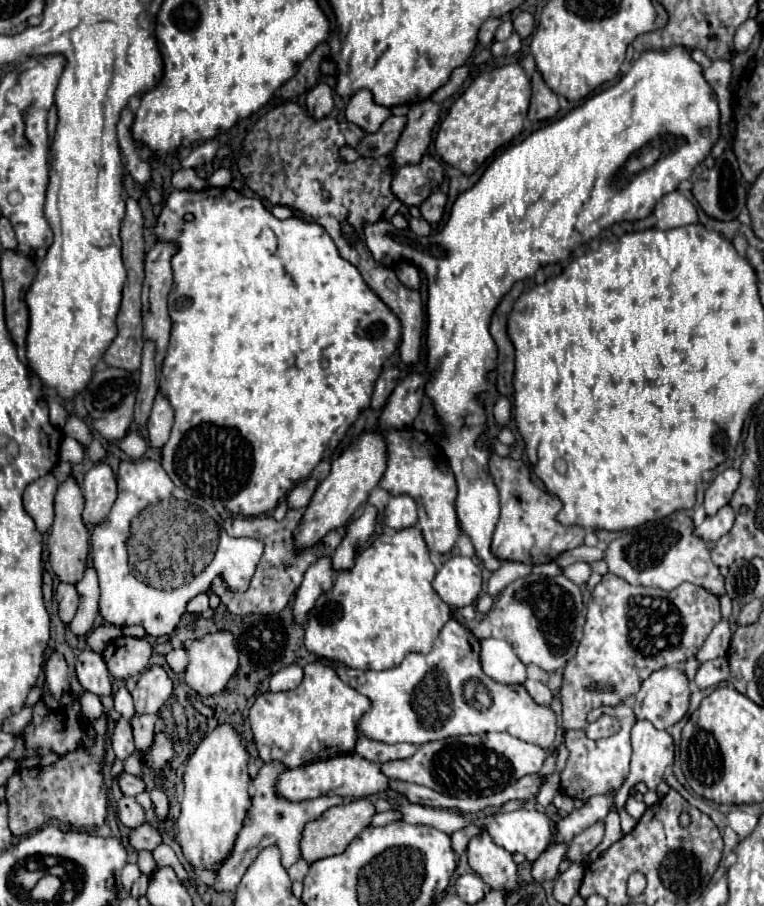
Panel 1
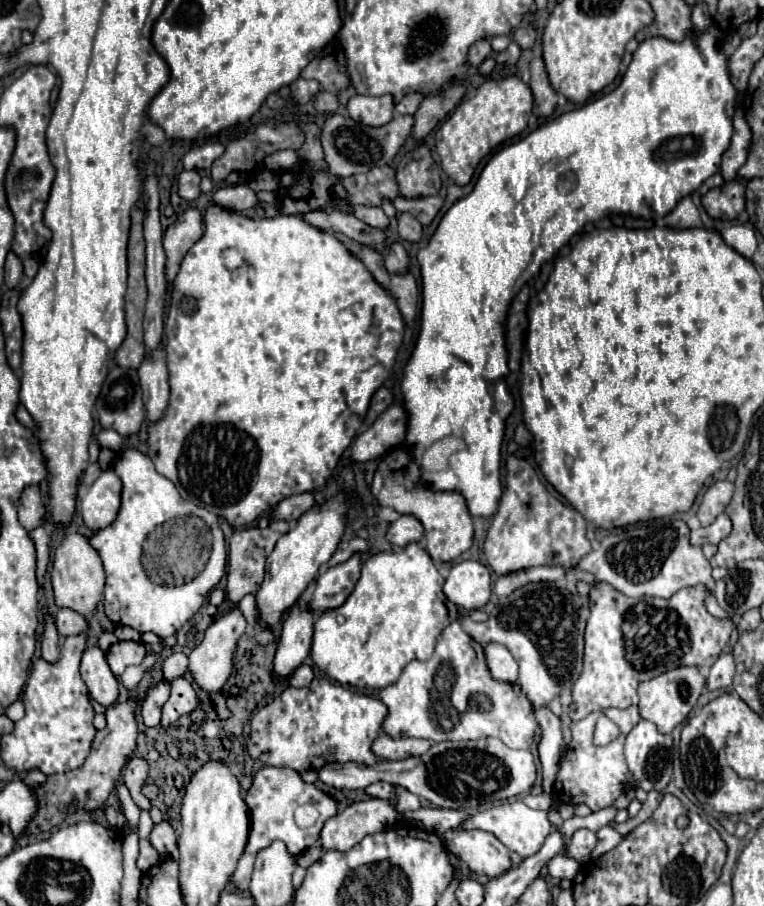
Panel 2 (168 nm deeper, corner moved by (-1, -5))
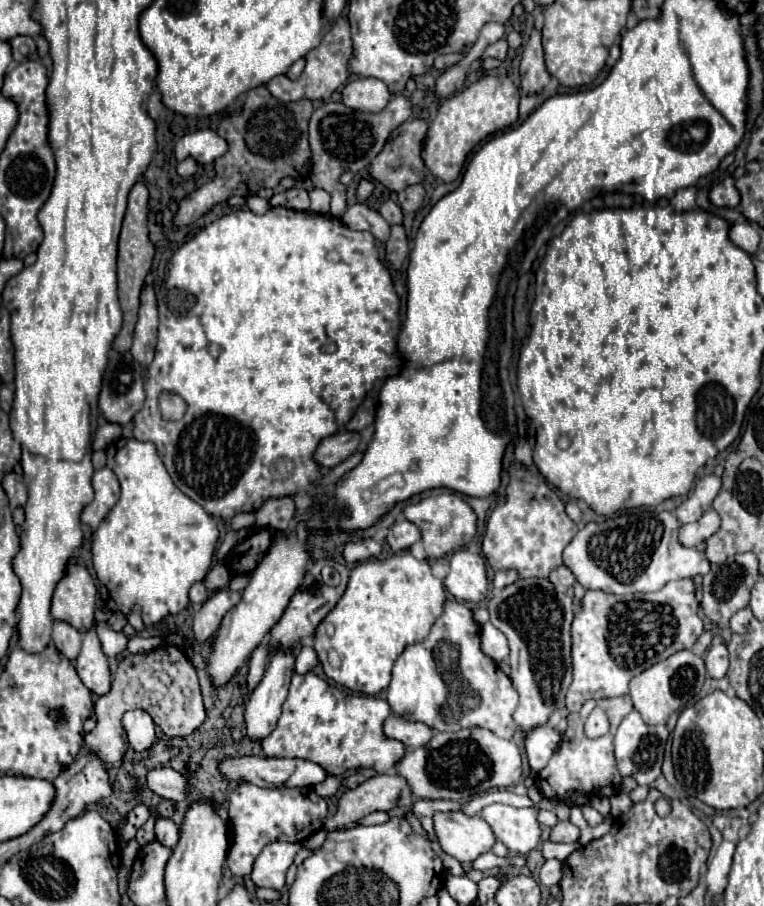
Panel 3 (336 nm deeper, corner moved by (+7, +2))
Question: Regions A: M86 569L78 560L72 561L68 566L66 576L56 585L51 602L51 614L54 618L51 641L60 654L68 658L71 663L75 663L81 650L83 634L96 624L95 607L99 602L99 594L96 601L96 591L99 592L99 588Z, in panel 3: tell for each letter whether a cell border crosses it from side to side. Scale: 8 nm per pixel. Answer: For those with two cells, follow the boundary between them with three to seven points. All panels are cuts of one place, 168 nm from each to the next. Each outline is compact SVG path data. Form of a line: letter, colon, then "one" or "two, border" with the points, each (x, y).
A: two, border (54, 621), (63, 620), (70, 623), (82, 635)

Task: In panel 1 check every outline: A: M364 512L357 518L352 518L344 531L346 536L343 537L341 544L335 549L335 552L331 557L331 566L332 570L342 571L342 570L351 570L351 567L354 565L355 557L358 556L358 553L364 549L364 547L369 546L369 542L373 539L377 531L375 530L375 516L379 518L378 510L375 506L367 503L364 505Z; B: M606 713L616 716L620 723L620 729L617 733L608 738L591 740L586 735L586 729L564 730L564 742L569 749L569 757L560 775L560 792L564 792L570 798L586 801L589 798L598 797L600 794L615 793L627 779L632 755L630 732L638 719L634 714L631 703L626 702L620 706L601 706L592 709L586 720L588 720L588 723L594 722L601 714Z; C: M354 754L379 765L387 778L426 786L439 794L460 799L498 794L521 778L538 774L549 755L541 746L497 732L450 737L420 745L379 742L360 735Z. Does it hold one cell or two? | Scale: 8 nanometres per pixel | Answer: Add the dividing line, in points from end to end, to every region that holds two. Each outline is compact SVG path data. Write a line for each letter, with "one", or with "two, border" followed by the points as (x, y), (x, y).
A: one
B: one
C: two, border (418, 745), (408, 757), (384, 761), (379, 765)

